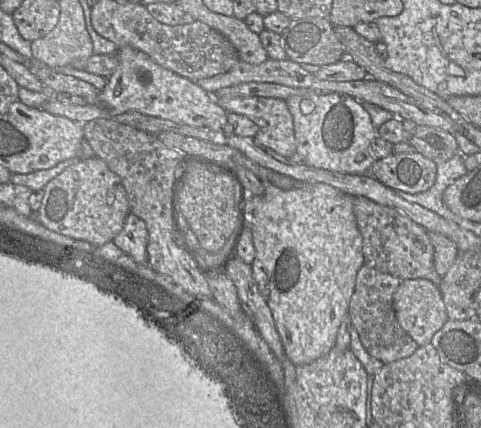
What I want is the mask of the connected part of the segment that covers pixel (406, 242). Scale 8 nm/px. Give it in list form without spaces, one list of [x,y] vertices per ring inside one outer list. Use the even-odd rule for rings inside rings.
[[[362,196],[354,197],[353,211],[363,237],[366,265],[402,281],[424,278],[439,287],[442,277],[435,270],[434,246],[426,229],[396,209]]]

